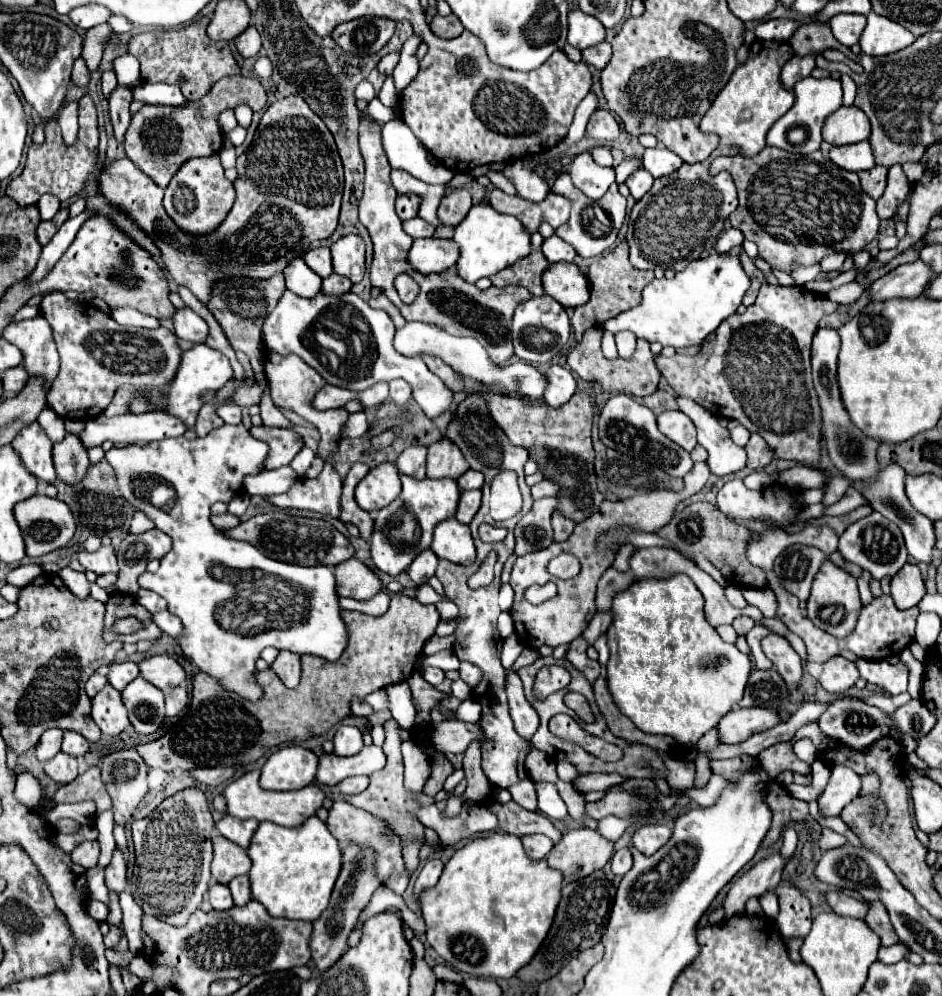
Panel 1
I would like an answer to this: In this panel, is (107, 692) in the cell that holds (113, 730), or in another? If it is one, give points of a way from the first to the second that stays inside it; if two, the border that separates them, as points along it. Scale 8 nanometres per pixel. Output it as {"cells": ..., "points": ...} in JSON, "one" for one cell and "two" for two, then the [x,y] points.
{"cells":"one","points":[[112,715]]}

